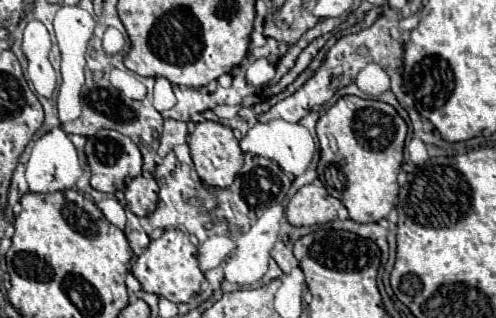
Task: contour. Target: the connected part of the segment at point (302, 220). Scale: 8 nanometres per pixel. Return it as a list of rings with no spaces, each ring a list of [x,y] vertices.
[[[319,183],[303,185],[289,199],[289,205],[287,205],[287,221],[297,227],[347,218],[348,211],[343,203],[333,195],[329,195],[327,189]]]

